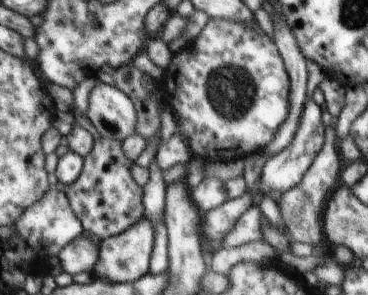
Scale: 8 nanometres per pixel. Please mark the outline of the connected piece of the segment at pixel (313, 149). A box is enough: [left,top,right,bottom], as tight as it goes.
[259,97,327,194]

